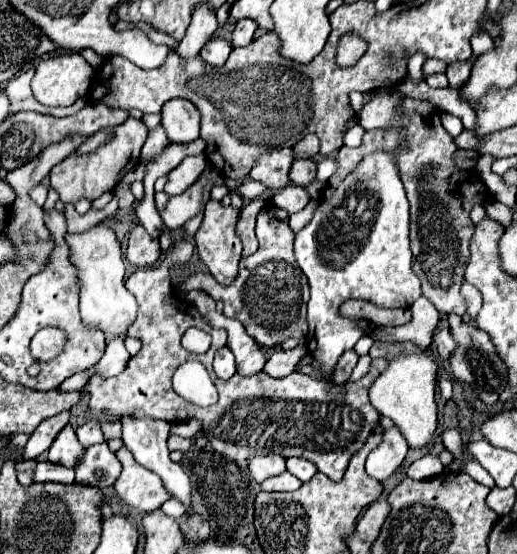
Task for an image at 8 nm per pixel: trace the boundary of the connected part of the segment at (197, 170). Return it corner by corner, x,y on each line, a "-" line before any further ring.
205,155
199,157
187,157
181,161
179,167
175,167
169,175
167,175
167,185
165,185
165,193
169,197
173,195
181,195
185,193
205,171
207,167
207,159

